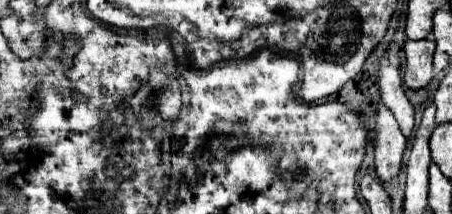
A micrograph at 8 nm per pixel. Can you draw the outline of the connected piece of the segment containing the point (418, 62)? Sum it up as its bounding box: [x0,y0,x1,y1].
[404,40,434,88]

